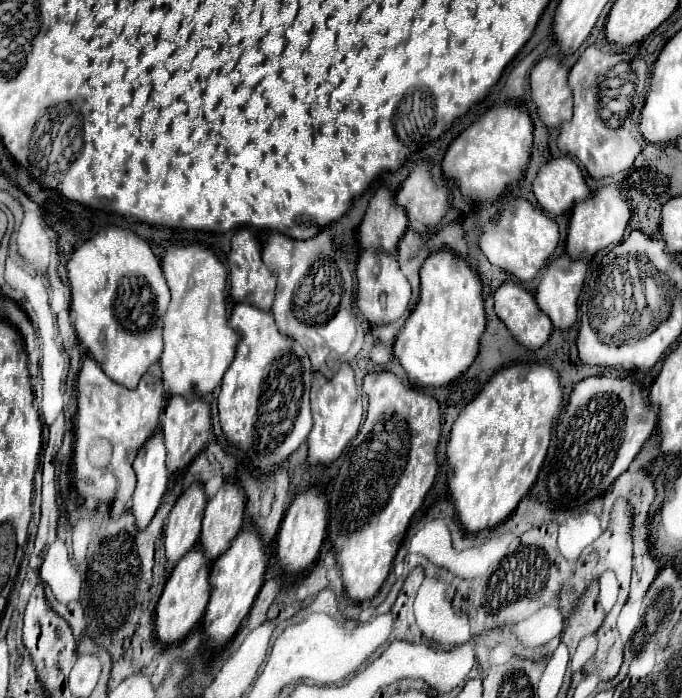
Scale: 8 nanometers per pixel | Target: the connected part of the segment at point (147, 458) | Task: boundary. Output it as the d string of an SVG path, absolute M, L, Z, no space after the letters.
M160 430L138 452L132 466L138 476L138 484L132 496L132 516L136 520L136 528L144 530L154 518L168 488L166 448Z

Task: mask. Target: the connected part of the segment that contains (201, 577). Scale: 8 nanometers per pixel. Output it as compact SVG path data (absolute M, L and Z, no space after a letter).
M196 546L194 550L190 550L190 554L186 554L178 566L174 566L164 592L158 600L156 606L156 618L154 618L154 632L158 642L170 646L170 644L178 644L182 642L202 620L206 604L208 604L208 596L210 596L210 582L208 582L208 572L210 566L206 562L204 552L200 550L200 546Z

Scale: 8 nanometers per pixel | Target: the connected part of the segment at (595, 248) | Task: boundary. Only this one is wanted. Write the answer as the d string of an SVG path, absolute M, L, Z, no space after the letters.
M604 186L602 190L594 192L590 200L580 202L572 208L572 218L570 218L568 238L566 238L566 254L574 260L580 260L580 258L594 256L602 248L620 244L620 240L624 236L624 230L630 222L630 216L632 216L630 206L622 198L620 190L616 186Z

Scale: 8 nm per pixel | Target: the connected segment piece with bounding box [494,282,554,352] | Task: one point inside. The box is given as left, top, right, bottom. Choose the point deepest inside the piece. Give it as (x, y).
(516, 307)

